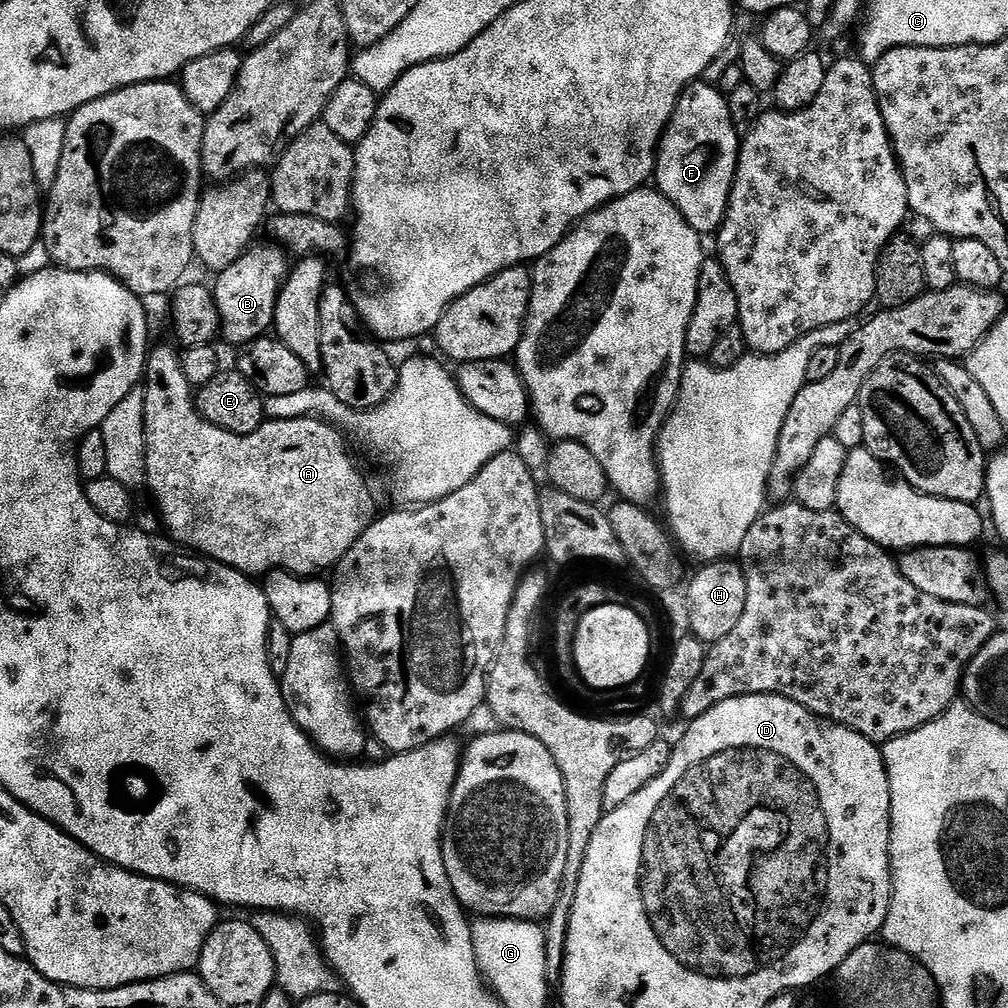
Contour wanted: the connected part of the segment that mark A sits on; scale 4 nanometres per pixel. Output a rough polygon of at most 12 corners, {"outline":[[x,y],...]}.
{"outline":[[153,347],[165,530],[260,578],[335,569],[377,515],[345,433],[201,418]]}

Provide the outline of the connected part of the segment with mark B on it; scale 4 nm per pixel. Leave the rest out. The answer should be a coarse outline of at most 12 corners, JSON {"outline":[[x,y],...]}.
{"outline":[[257,243],[215,277],[222,340],[273,327],[290,271],[280,244]]}

